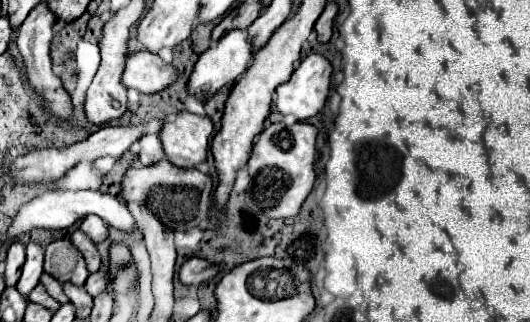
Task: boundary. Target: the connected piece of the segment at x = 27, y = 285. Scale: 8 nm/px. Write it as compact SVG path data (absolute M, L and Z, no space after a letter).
M29 241L27 243L27 261L23 265L21 279L17 283L17 289L21 295L27 297L27 293L39 283L41 273L43 273L43 257L45 257L45 249L39 243Z

